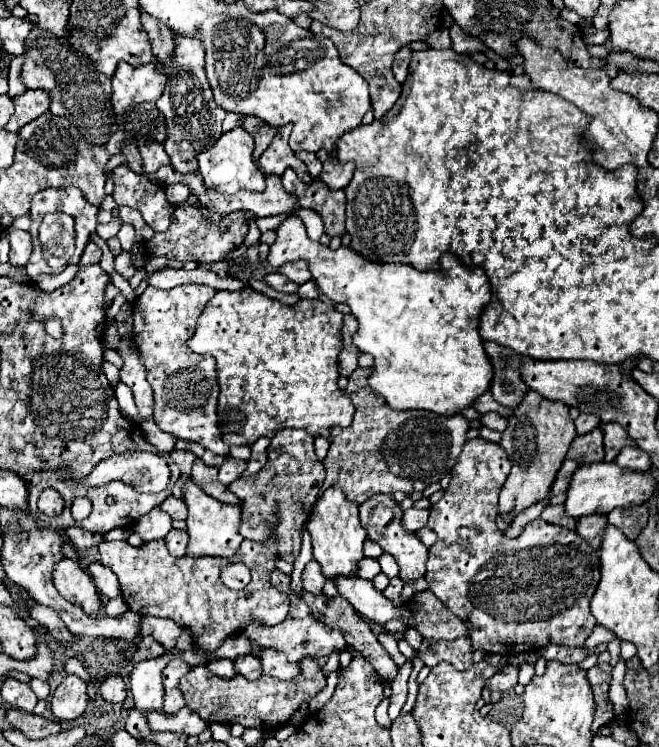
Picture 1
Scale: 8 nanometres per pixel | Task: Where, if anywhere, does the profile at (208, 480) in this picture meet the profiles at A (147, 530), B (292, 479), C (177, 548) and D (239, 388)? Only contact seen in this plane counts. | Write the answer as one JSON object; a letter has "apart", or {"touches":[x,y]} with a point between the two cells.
{"A":"apart","B":{"touches":[234,494]},"C":"apart","D":"apart"}

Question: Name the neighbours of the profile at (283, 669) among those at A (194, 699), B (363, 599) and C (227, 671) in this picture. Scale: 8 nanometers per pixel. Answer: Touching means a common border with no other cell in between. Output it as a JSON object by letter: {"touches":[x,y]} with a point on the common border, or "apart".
{"A":{"touches":[285,680]},"B":"apart","C":"apart"}

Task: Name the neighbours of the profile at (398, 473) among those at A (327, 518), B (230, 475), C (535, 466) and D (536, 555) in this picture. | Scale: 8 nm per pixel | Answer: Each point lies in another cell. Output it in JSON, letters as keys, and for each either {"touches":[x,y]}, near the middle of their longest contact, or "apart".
{"A":{"touches":[343,493]},"B":"apart","C":"apart","D":{"touches":[458,457]}}

